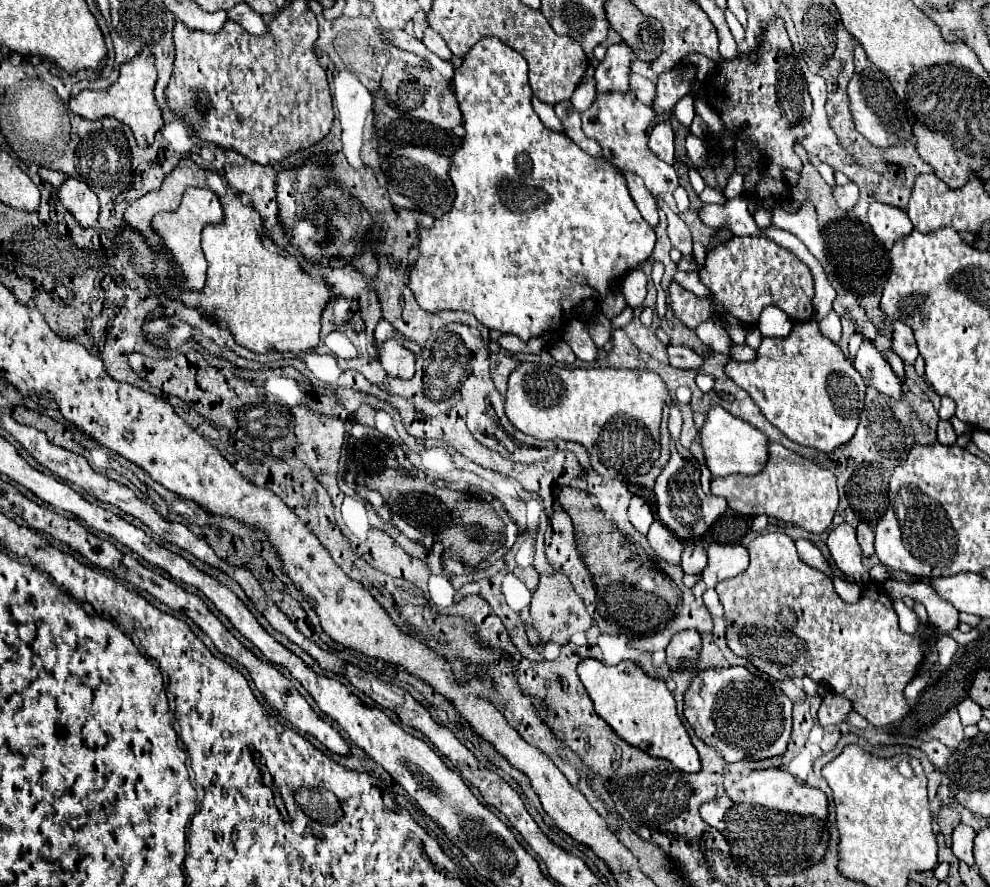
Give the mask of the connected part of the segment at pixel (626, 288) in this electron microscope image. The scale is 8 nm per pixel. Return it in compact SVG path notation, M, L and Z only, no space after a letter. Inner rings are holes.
M642 268L632 270L622 282L622 294L630 308L640 308L646 298L646 276Z

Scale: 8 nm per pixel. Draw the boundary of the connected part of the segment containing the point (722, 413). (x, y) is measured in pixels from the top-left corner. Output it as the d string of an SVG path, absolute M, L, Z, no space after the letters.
M714 406L704 422L700 432L706 464L712 476L728 476L728 474L758 474L764 470L768 462L768 438L748 422L732 416L722 406Z

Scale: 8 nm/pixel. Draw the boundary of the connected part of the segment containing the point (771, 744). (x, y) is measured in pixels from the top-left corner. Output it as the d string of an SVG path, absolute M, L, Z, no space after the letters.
M748 668L702 670L686 690L684 716L696 736L704 744L720 750L726 762L762 760L780 756L786 750L792 730L792 700Z

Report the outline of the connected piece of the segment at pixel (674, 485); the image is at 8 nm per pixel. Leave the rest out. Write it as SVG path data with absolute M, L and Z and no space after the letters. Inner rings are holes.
M674 454L670 462L664 466L662 474L654 484L654 494L656 494L656 508L660 522L668 526L682 540L700 538L728 506L726 498L704 494L700 486L700 470L680 454Z

